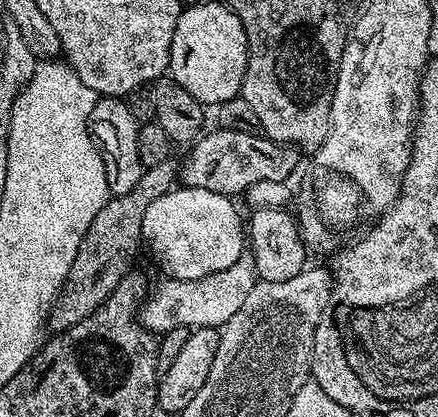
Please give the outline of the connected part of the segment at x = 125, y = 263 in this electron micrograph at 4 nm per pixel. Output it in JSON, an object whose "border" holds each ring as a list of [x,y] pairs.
{"border":[[[168,158],[160,161],[160,165],[145,168],[140,181],[136,181],[136,186],[128,189],[128,193],[107,199],[100,213],[92,217],[92,225],[88,225],[88,233],[84,233],[84,241],[80,241],[76,261],[72,261],[72,269],[68,269],[66,284],[56,302],[50,306],[48,327],[51,332],[67,331],[72,325],[88,317],[114,292],[123,277],[131,274],[133,267],[130,266],[138,255],[138,247],[140,251],[144,243],[142,226],[144,213],[148,213],[148,205],[164,197],[164,193],[173,191],[176,186],[180,167],[174,162],[173,158]]]}

